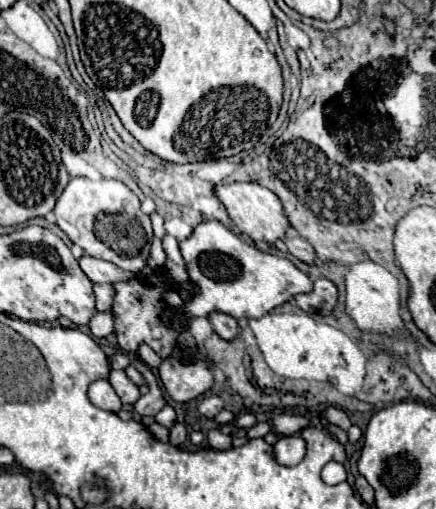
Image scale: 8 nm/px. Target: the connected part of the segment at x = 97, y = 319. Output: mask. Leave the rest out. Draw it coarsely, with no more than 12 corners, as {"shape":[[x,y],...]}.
{"shape":[[112,310],[98,312],[90,320],[94,336],[110,336],[114,332]]}

